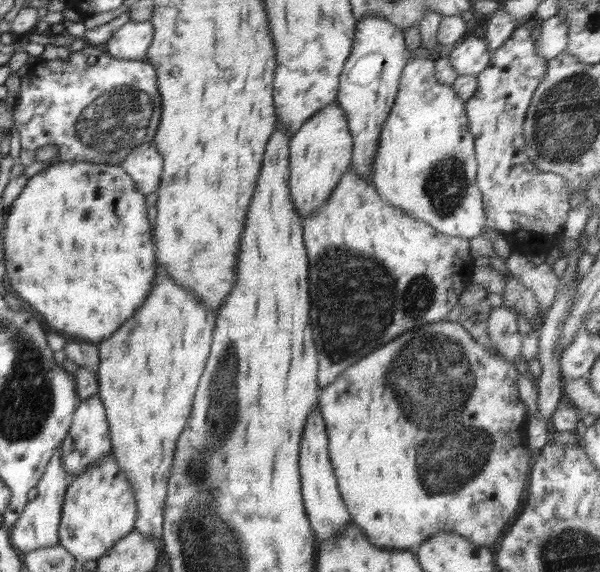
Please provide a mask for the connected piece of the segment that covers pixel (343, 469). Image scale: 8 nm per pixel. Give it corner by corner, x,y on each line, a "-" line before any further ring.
446,319
437,323
424,324
424,327
420,327
420,329
410,329
408,333
402,333
394,341
390,341
360,358
357,363
336,377
336,380
330,385
319,390
320,412
322,412
326,426
330,461
337,477
340,495
346,504
351,521
364,529
364,534
368,536
372,545
378,548
388,548
388,550
415,552
426,538
438,532
460,534
462,537
488,548
498,543
498,539
505,533
506,525
512,521
514,513
518,513
518,509
520,509
520,499
528,490
529,475
534,458
534,454
528,451
527,426
529,421
526,420
527,407
518,391
518,379
519,372
513,363
479,345
460,323

